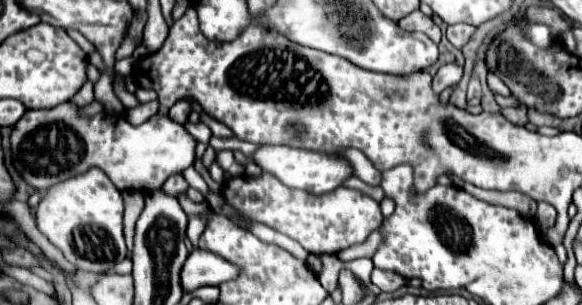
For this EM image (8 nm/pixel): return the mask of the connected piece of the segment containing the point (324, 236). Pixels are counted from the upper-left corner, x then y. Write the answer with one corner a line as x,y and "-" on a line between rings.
261,174
259,178
233,176
225,182
223,198
245,216
297,240
309,254
337,254
349,246
361,244
383,222
379,204
359,190
337,188
331,194
315,196
305,190
287,188
271,174

